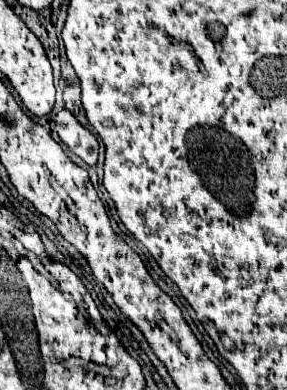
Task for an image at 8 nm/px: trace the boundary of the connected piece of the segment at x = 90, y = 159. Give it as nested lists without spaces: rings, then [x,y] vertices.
[[[63,109],[57,113],[57,133],[61,137],[61,141],[77,155],[81,157],[87,165],[95,165],[97,163],[97,149],[99,143],[95,139],[95,135],[85,129],[71,111]]]

